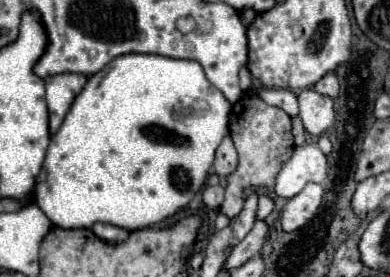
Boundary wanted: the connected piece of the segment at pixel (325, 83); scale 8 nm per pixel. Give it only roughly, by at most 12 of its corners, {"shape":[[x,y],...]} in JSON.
{"shape":[[326,73],[314,89],[320,95],[336,97],[338,79]]}

